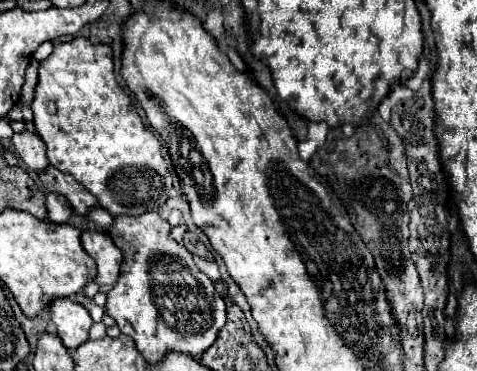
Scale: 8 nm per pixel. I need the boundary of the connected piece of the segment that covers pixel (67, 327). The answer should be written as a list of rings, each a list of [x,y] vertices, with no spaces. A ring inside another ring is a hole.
[[[55,299],[51,303],[51,321],[57,325],[57,335],[71,351],[89,339],[89,327],[93,325],[87,309],[75,299]]]

